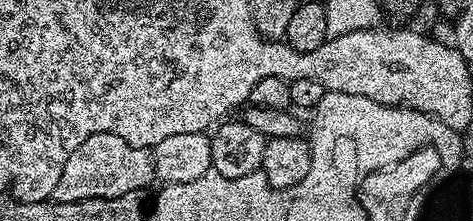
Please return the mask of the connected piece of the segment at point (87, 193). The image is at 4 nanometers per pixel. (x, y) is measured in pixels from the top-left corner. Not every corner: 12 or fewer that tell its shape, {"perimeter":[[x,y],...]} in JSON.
{"perimeter":[[93,133],[53,200],[112,199],[155,184],[150,149]]}

